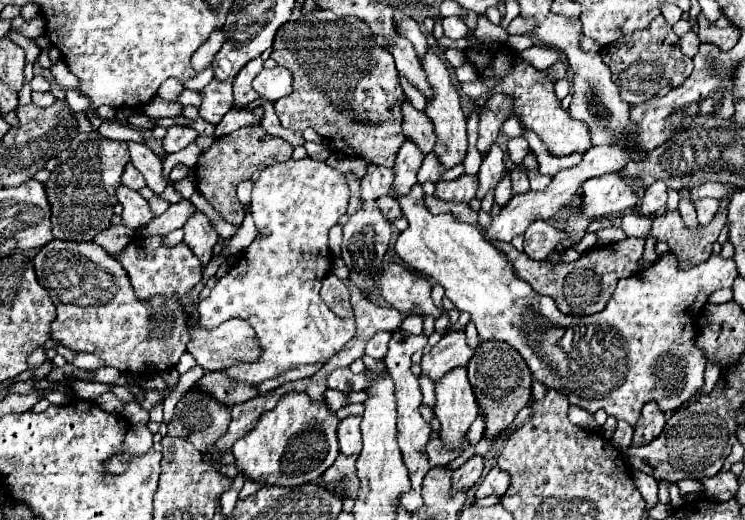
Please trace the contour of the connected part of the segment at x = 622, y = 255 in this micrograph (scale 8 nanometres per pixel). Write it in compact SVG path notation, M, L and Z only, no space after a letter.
M626 238L620 242L612 242L588 252L582 252L582 256L574 262L536 262L532 258L528 258L524 252L518 252L512 244L504 244L500 240L492 242L506 258L508 262L514 266L514 274L528 282L534 292L550 296L558 310L564 314L572 314L572 316L588 316L588 314L596 314L600 310L606 308L616 284L620 278L628 278L636 274L636 264L644 252L644 238Z

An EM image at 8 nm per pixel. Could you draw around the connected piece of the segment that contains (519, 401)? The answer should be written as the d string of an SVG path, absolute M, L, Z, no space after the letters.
M488 340L476 348L476 356L466 366L470 384L476 392L476 400L486 416L486 436L496 436L502 428L512 424L518 410L524 408L530 400L532 374L520 354L502 340Z

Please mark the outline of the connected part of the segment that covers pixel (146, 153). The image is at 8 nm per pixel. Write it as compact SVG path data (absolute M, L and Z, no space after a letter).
M126 142L126 144L130 150L134 168L138 168L144 174L148 188L160 194L168 186L168 180L162 178L162 160L142 142Z

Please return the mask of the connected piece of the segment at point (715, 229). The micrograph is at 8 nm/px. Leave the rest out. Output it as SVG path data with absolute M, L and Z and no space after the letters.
M720 200L720 212L708 226L700 226L696 230L686 228L680 212L664 212L652 220L650 236L656 242L666 242L672 252L682 252L684 260L704 262L712 254L712 244L718 240L718 234L724 226L724 200Z

